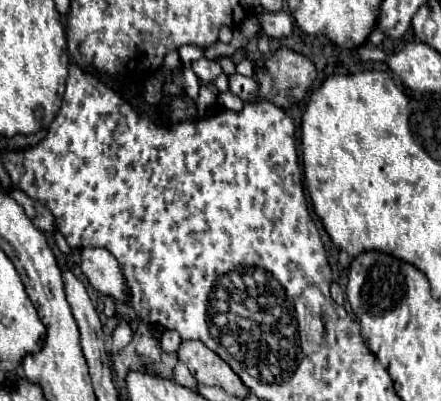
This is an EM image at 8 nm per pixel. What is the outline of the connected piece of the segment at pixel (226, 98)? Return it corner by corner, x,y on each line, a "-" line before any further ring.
226,91
226,93
218,93
218,103
222,103
226,109
234,109
234,111
240,111
242,109
242,99
238,99
234,93

